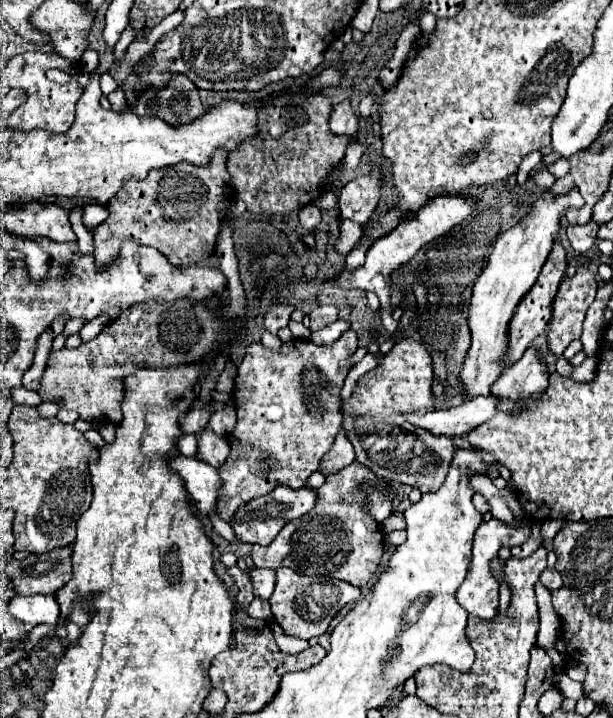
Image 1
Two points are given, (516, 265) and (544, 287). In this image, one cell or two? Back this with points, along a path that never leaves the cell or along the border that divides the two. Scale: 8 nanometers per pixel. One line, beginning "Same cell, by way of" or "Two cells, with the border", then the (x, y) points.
Two cells, with the border (515, 315), (516, 307), (519, 306), (519, 302), (524, 298), (524, 295), (531, 291), (550, 251), (552, 251), (552, 247), (555, 245)

